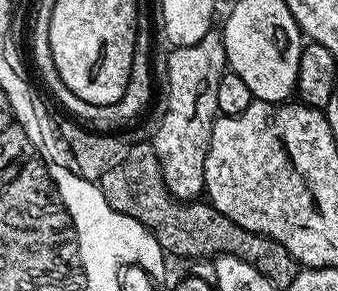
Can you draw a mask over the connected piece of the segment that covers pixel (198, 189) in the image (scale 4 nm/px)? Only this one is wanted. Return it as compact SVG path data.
M211 31L204 39L193 46L178 46L171 50L168 57L168 102L164 105L164 118L156 129L156 134L150 137L150 143L160 160L162 175L166 187L179 201L195 201L204 193L204 164L206 151L210 147L212 122L218 114L218 79L228 69L228 60L224 50L224 39L219 32Z

